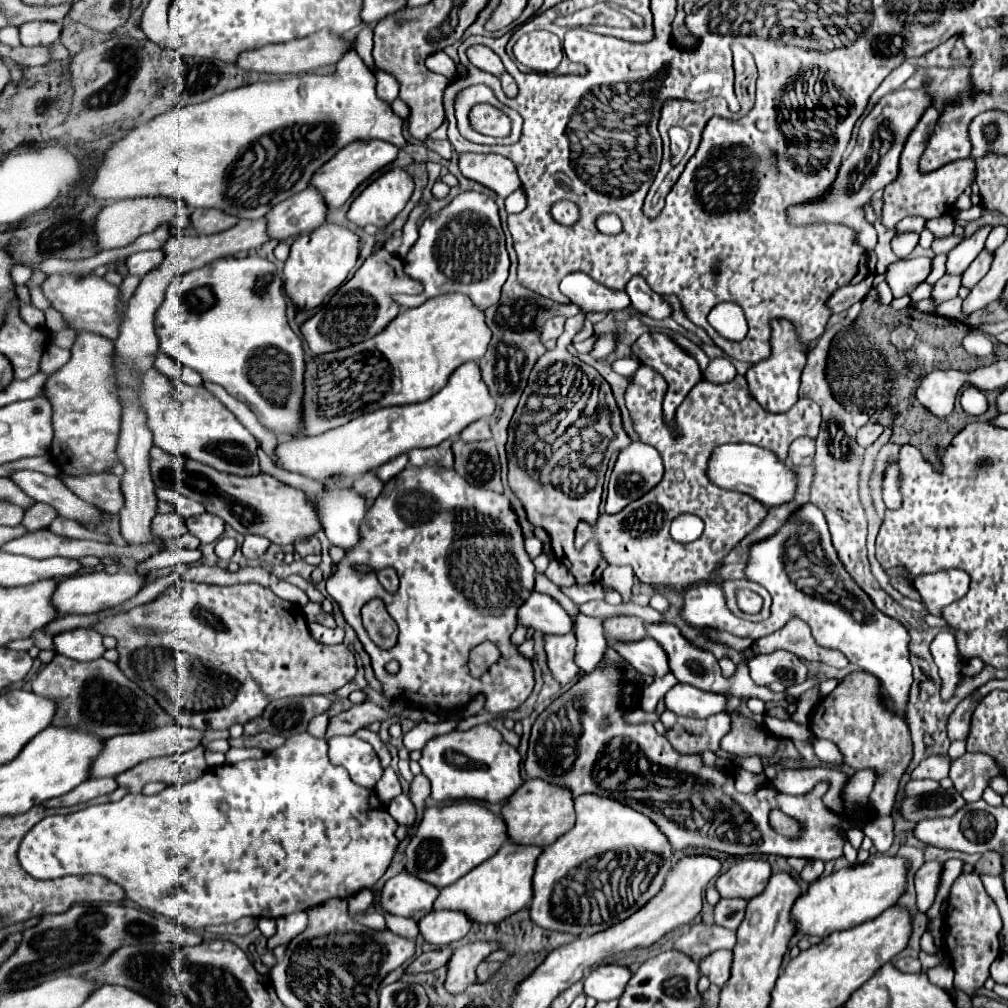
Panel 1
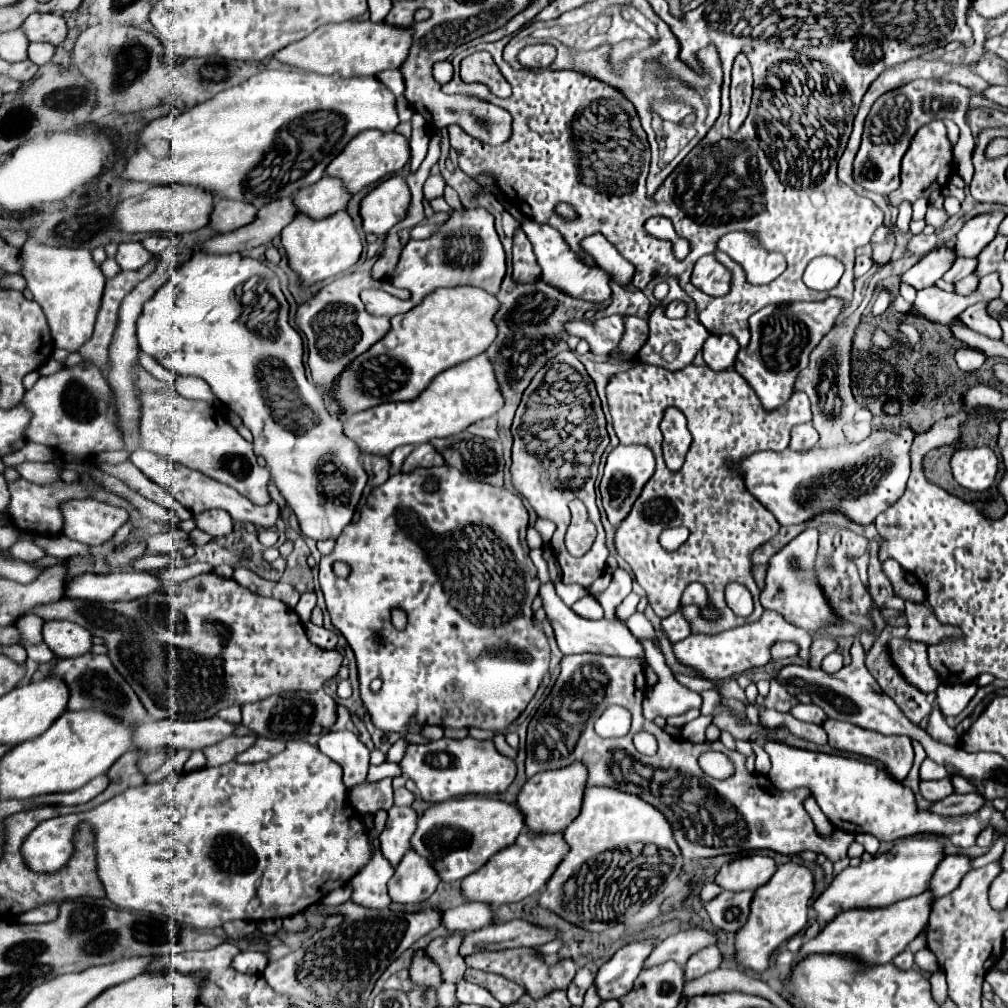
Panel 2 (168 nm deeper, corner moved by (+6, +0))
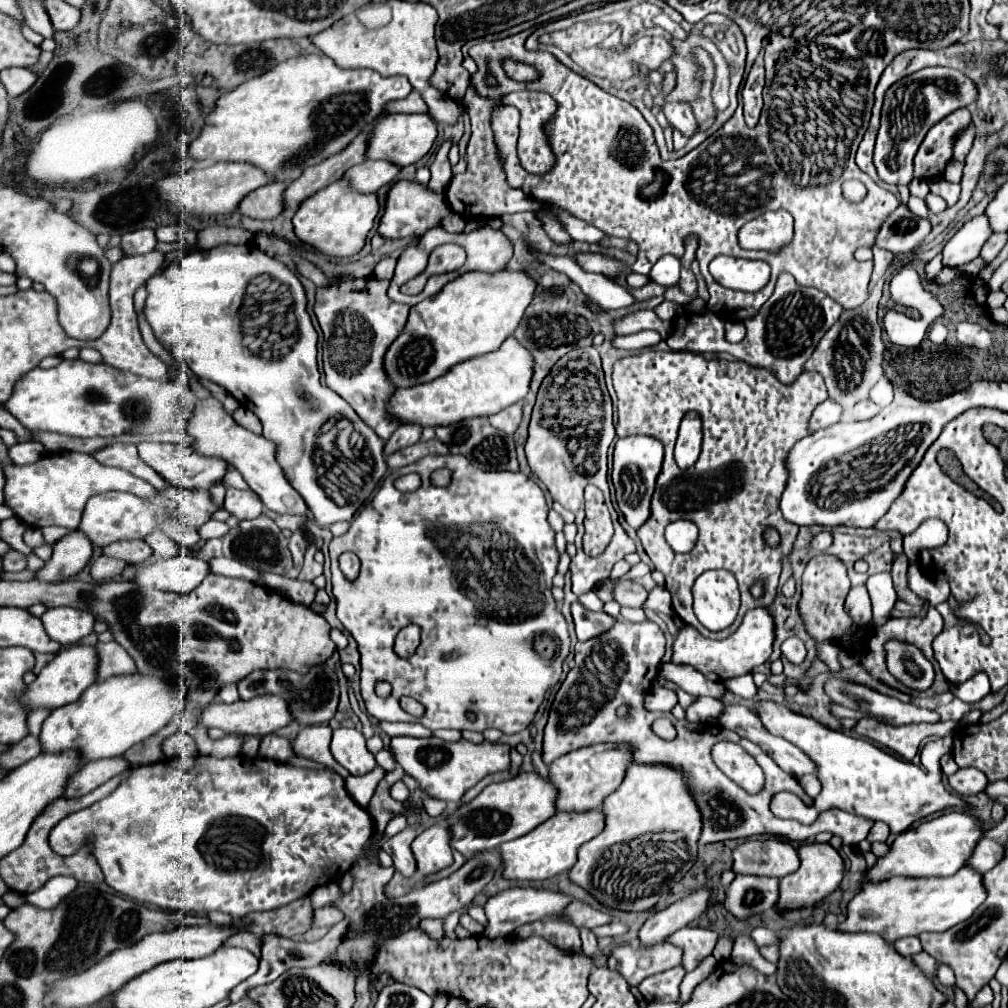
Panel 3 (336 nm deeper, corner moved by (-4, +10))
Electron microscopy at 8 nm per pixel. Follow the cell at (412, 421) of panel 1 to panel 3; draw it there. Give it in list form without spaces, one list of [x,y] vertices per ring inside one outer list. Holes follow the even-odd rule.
[[[510,336],[492,354],[484,354],[480,358],[460,362],[452,366],[444,376],[428,384],[400,388],[390,398],[388,412],[400,418],[400,422],[416,422],[422,428],[454,424],[476,416],[492,416],[508,408],[510,404],[524,400],[530,388],[532,368],[534,368],[532,354],[528,354],[528,350],[520,346],[520,342],[514,336]]]

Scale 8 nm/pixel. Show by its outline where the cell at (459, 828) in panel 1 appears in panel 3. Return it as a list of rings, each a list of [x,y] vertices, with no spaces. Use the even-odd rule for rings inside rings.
[[[520,772],[512,780],[490,784],[446,820],[452,832],[452,848],[460,850],[464,858],[472,858],[476,852],[492,850],[508,840],[516,840],[558,812],[556,796],[556,786],[538,772]]]

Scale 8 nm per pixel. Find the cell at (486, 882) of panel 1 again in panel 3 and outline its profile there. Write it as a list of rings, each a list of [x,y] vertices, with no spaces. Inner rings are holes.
[[[588,810],[588,812],[558,812],[540,828],[528,832],[528,836],[516,838],[500,846],[504,858],[504,878],[508,880],[546,880],[554,878],[560,872],[570,870],[576,864],[578,848],[592,840],[596,834],[604,830],[604,812]]]

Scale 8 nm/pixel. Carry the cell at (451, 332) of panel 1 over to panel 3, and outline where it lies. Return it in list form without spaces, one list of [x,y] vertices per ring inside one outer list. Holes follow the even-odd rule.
[[[472,270],[446,284],[440,294],[410,308],[404,332],[384,356],[384,368],[398,388],[410,388],[446,374],[454,364],[494,352],[518,328],[536,292],[536,278],[524,270]]]

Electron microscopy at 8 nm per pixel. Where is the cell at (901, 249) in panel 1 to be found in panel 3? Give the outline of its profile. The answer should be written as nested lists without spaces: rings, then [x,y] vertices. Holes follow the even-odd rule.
[[[914,178],[914,180],[908,184],[908,188],[910,188],[910,194],[912,194],[912,196],[918,196],[918,198],[926,198],[926,194],[930,192],[930,190],[928,190],[928,182],[926,182],[926,180],[920,180],[920,178]]]

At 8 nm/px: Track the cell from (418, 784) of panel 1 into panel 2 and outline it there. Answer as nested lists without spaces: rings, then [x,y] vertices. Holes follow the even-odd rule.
[[[398,788],[398,790],[394,790],[394,804],[396,804],[396,806],[412,806],[414,800],[416,800],[416,796],[414,796],[408,788]]]

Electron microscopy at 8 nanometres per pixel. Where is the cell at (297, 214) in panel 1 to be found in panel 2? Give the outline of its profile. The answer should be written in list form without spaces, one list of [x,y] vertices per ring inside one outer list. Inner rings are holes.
[[[322,176],[314,186],[306,186],[306,190],[298,190],[294,194],[294,206],[298,214],[306,214],[308,218],[322,220],[328,214],[334,214],[346,206],[352,194],[346,192],[342,182],[332,176]]]

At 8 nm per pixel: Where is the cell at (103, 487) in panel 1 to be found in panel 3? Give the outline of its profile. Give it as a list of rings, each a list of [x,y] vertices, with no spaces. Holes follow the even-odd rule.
[[[16,442],[8,448],[8,456],[14,464],[32,464],[44,454],[44,448],[40,442]]]

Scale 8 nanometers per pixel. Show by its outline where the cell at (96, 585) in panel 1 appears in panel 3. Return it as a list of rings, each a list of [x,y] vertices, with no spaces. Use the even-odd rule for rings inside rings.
[[[176,554],[170,560],[146,564],[142,572],[136,576],[136,584],[188,594],[196,586],[200,586],[200,582],[208,574],[210,574],[210,564],[206,560],[200,560],[196,556]]]

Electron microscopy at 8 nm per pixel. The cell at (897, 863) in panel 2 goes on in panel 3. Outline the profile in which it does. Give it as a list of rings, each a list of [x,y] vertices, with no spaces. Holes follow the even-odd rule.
[[[954,810],[934,820],[920,822],[918,826],[912,826],[906,832],[898,834],[888,854],[880,858],[872,870],[868,870],[868,882],[880,882],[892,876],[910,876],[910,878],[952,876],[962,866],[966,866],[968,858],[972,856],[982,836],[984,836],[982,822],[972,812],[964,812],[964,810],[962,812]]]

